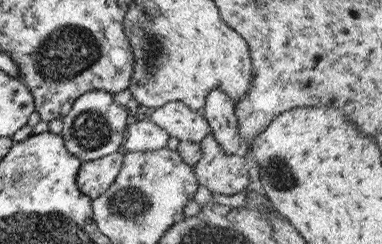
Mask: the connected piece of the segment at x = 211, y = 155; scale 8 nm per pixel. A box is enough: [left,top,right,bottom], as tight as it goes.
[191,133,251,195]

